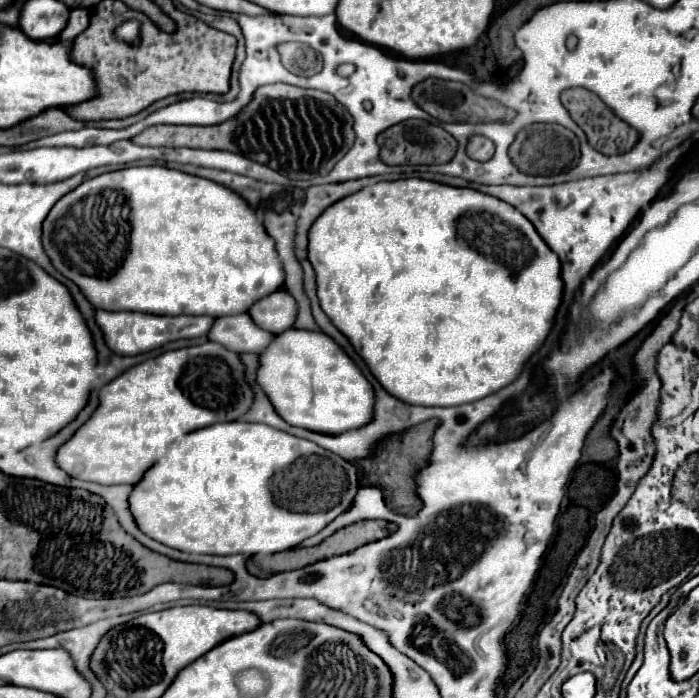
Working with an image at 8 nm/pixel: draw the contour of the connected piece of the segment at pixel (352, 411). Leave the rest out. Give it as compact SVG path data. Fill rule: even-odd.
M292 328L276 336L276 344L260 356L258 382L268 394L280 418L284 418L292 426L308 428L312 432L338 436L340 432L348 432L354 428L362 428L374 420L374 388L362 374L362 370L354 364L354 360L324 332L310 332Z

